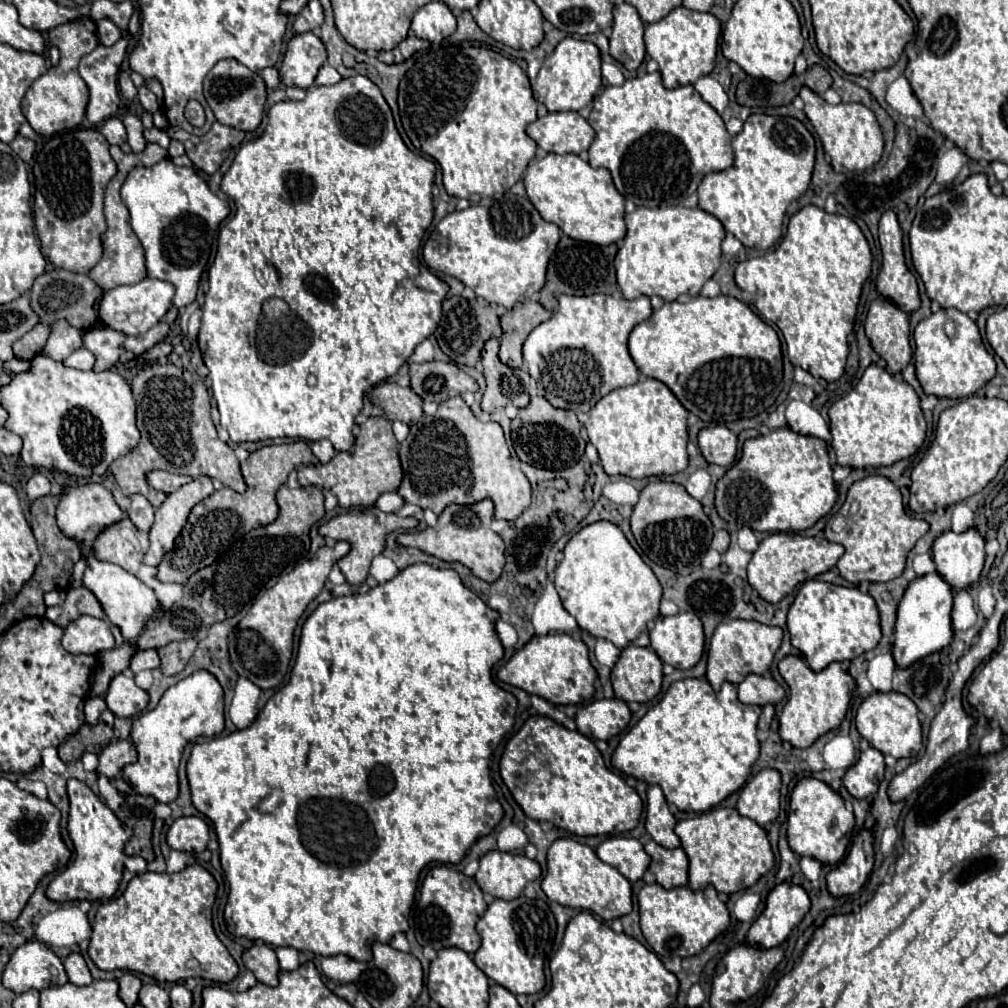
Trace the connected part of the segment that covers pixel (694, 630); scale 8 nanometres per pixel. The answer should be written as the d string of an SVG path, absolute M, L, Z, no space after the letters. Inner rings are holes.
M692 612L658 618L650 630L650 640L662 662L674 668L692 668L704 654L702 622Z

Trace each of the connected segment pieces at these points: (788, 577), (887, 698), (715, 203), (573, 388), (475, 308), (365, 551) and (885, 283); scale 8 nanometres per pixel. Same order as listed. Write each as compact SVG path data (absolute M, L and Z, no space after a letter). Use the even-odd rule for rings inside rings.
M776 532L764 538L758 550L752 554L752 560L748 564L748 582L752 588L758 590L758 594L766 602L776 604L784 596L788 596L796 586L834 568L842 554L844 554L844 546L840 544L820 540L820 538L800 536L796 532Z
M876 692L868 696L858 708L856 728L872 748L896 760L912 758L922 748L922 728L918 722L918 708L908 696L902 696L898 692Z
M752 114L744 122L744 128L738 118L730 118L726 128L732 136L742 130L732 140L736 166L704 176L698 186L698 206L716 216L744 246L768 250L782 238L782 222L788 204L808 190L816 162L814 136L792 116L776 118L768 114Z
M621 292L614 295L592 294L592 296L568 296L562 294L558 310L550 320L538 324L524 342L524 360L530 376L538 384L538 392L550 400L556 408L574 412L588 412L608 392L638 382L638 368L628 352L628 334L632 328L652 316L650 300L646 296L626 300Z
M438 274L438 276L448 282L450 292L448 292L448 298L442 302L442 318L440 318L440 324L438 324L436 332L434 332L434 336L436 336L442 352L448 354L452 362L456 362L458 366L476 366L486 340L490 340L494 336L496 338L500 336L498 316L496 316L494 308L486 300L482 300L482 298L466 300L462 296L464 284L460 280L456 280L452 276L446 276L446 274Z
M370 506L370 508L356 508L356 510L350 510L346 514L340 514L332 520L328 520L326 524L320 526L320 534L328 540L346 540L350 542L352 550L350 554L346 554L344 558L340 558L338 566L342 570L342 574L346 576L346 580L352 584L352 586L358 586L366 580L368 576L368 568L370 568L370 562L374 556L378 556L384 546L386 546L386 536L394 530L412 530L416 528L420 522L416 518L400 518L396 514L386 514L382 510L378 510L376 506Z
M886 210L880 218L880 246L882 246L882 270L876 286L884 298L896 302L904 312L920 308L920 290L916 276L908 270L904 258L902 228L892 210Z

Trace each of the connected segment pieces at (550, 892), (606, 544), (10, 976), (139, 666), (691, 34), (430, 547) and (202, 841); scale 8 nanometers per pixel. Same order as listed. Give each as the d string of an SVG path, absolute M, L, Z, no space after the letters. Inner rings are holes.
M558 838L548 848L548 872L542 880L546 896L562 906L588 910L602 920L614 920L632 912L632 886L610 864L602 862L596 852L572 838Z
M594 522L570 538L564 560L556 568L554 586L578 626L596 638L610 640L616 648L636 640L648 622L660 614L662 586L658 578L612 522Z
M30 940L22 944L10 958L2 982L16 994L30 988L44 990L50 986L62 986L68 982L60 958L42 942Z
M140 650L132 656L132 664L130 664L130 670L134 674L142 672L142 670L154 670L160 666L160 658L156 654L156 650Z
M684 6L674 8L666 18L650 24L644 32L646 52L658 62L666 88L694 84L700 76L712 72L720 40L720 22L708 12L694 12Z
M490 498L480 500L476 504L450 504L440 514L438 524L434 528L426 528L422 532L404 532L398 536L398 544L416 546L426 554L432 554L444 562L462 562L468 566L478 578L486 582L494 582L500 578L502 568L506 564L504 558L504 540L490 528L494 518L494 504Z
M198 816L178 818L168 830L168 846L172 850L200 854L208 844L208 824Z

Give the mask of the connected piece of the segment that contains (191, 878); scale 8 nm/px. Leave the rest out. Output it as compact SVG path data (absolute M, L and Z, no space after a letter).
M190 864L176 874L144 872L130 880L122 896L104 902L92 924L92 938L88 954L100 970L130 970L148 974L160 982L180 982L188 978L204 978L212 982L232 982L238 976L238 964L218 940L212 926L212 906L216 900L218 884L214 876L200 864Z

